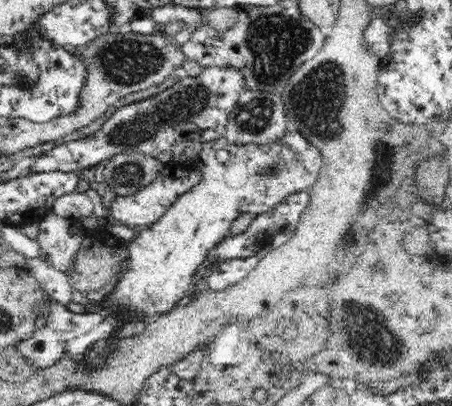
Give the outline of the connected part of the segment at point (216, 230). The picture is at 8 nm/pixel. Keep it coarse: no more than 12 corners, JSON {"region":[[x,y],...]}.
{"region":[[297,129],[203,143],[201,180],[129,247],[103,302],[144,317],[189,297],[241,213],[318,177]]}

